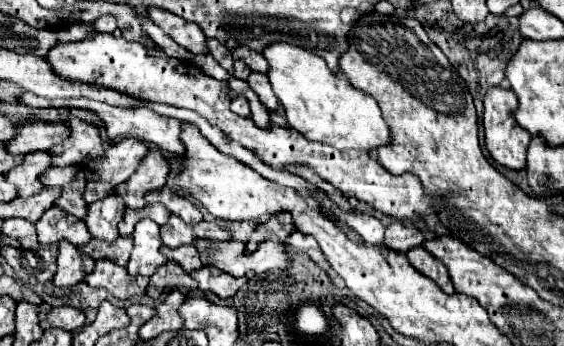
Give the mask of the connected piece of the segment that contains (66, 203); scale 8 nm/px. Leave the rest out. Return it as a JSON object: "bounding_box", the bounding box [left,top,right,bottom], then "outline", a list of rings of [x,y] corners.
{"bounding_box":[41,167,87,219],"outline":[[[65,167],[65,169],[49,169],[41,175],[41,183],[47,187],[61,187],[61,197],[57,199],[57,207],[77,219],[85,217],[87,203],[83,199],[85,191],[85,171],[81,167]]]}

